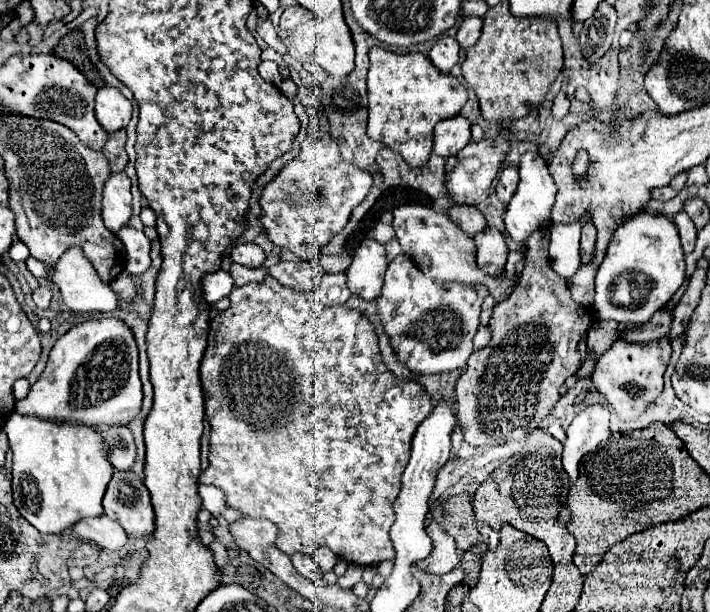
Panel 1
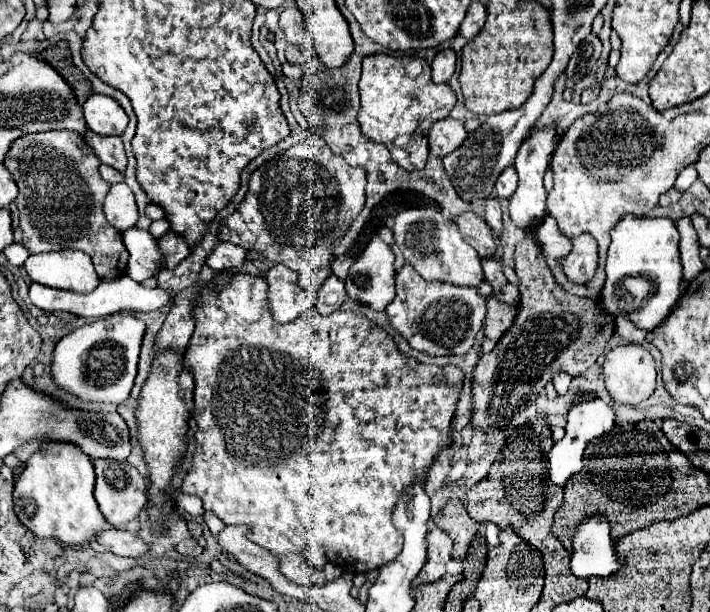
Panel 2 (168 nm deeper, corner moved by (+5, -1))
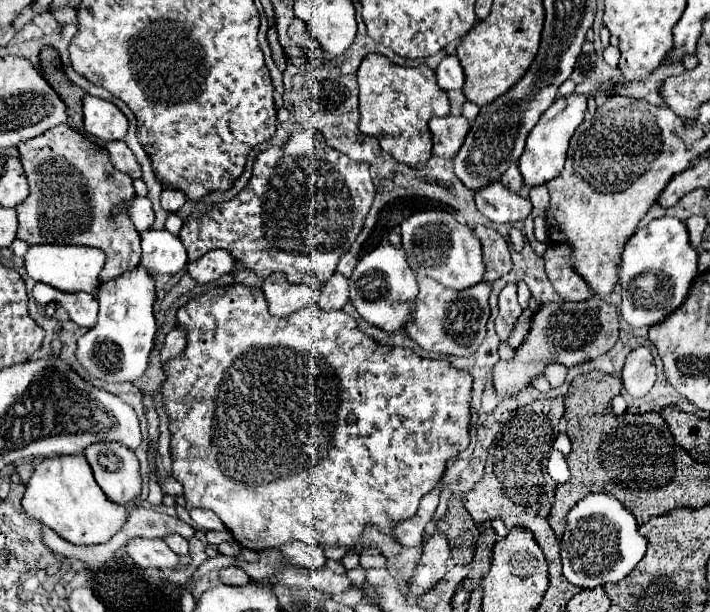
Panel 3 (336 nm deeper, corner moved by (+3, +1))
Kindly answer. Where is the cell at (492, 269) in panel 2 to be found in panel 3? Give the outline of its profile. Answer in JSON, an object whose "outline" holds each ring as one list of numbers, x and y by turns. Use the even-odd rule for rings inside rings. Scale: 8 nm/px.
{"outline":[[514,283,506,285,500,291,498,307,500,307,500,313,496,317,496,333,498,333,500,341,508,345,508,339,510,339,510,333,514,329,514,323,522,313,522,309,518,305,518,299,516,299,516,285]]}

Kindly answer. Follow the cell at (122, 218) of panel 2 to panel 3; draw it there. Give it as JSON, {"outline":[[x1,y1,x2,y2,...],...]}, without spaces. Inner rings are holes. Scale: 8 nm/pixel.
{"outline":[[136,197,134,203,130,203,130,217,132,217,138,233,150,231,152,225,154,225,154,221,156,221,156,215,154,215,154,209,152,209,150,199]]}

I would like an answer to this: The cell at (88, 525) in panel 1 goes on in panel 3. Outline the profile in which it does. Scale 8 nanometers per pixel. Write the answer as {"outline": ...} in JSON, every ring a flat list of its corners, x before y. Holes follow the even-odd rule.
{"outline":[[132,539,126,545,128,557,134,559,140,567,156,567,156,569,174,569,180,563,180,555,176,555,162,539]]}

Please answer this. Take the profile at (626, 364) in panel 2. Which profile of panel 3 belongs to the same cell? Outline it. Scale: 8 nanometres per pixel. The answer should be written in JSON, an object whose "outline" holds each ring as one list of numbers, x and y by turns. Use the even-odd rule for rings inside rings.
{"outline":[[638,347,626,357,622,379,624,379,626,391,632,397,644,397,654,387,656,367,648,347]]}

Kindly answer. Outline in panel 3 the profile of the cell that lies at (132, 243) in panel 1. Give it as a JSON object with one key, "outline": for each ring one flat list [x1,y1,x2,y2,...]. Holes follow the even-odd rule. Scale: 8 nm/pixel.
{"outline":[[166,229,162,231,146,231,140,235,142,237,142,261,140,265,144,265,152,275,176,275,180,273,186,263,186,249,182,245,182,241,168,233]]}

